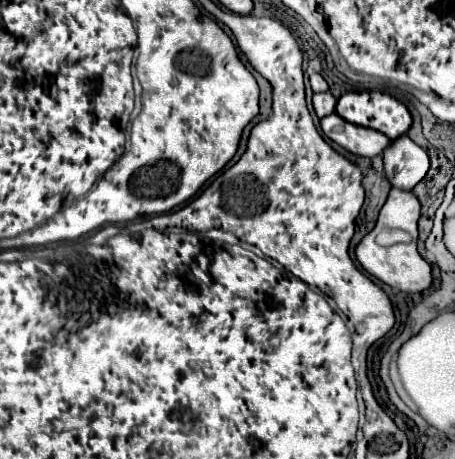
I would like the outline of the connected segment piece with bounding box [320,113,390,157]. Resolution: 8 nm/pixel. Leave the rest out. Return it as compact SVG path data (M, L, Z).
M336 113L320 119L320 127L324 135L332 139L336 145L360 157L376 157L390 145L390 139L384 137L384 133L352 125Z

